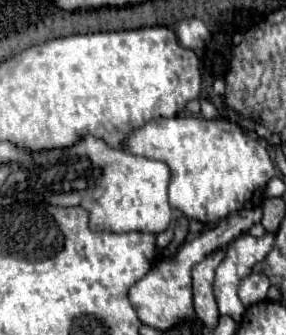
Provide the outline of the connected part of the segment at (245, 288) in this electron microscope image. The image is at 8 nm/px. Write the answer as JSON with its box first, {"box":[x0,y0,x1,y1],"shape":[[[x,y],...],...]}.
{"box":[239,273,269,307],"shape":[[[251,273],[239,283],[239,299],[245,307],[251,307],[259,301],[267,299],[267,289],[269,289],[269,277],[265,273]]]}

